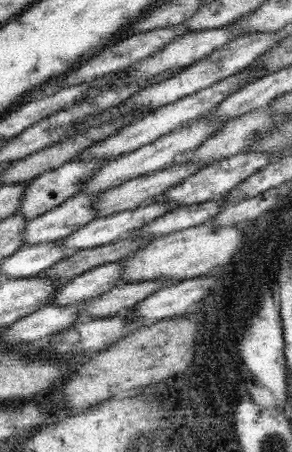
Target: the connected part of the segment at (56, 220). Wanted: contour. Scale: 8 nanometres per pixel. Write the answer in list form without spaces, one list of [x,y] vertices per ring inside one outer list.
[[[82,193],[67,199],[54,209],[28,220],[24,229],[23,245],[36,245],[61,240],[84,228],[97,218],[93,203],[99,193]]]

